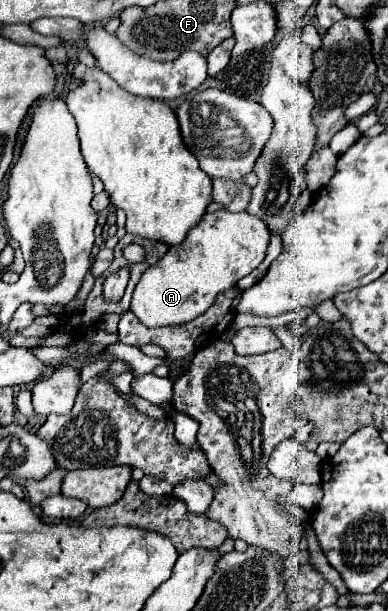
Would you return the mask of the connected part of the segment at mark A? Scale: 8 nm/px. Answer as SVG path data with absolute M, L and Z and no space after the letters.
M227 209L207 213L179 247L169 247L165 257L141 275L133 291L131 313L145 327L189 323L189 319L203 315L219 293L235 287L241 277L249 275L263 261L267 245L269 229L261 219Z

